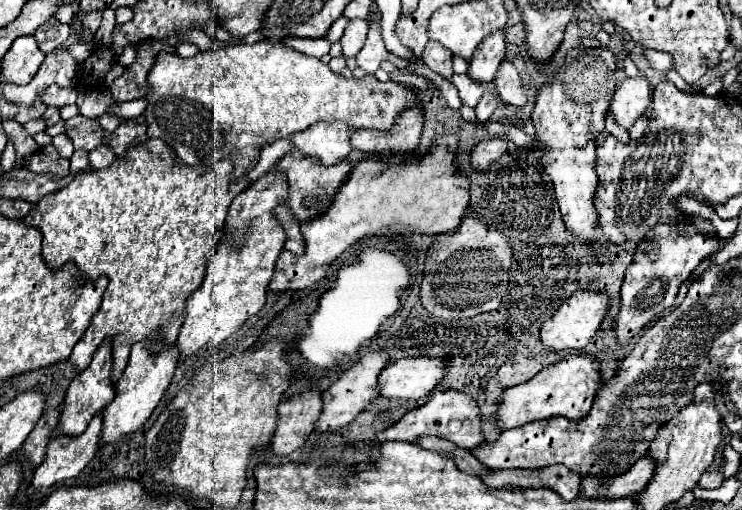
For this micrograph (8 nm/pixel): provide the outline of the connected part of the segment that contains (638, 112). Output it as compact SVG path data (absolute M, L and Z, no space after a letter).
M645 76L637 78L625 78L611 100L611 110L615 120L623 126L629 128L637 118L641 118L649 104L651 104L651 86Z

